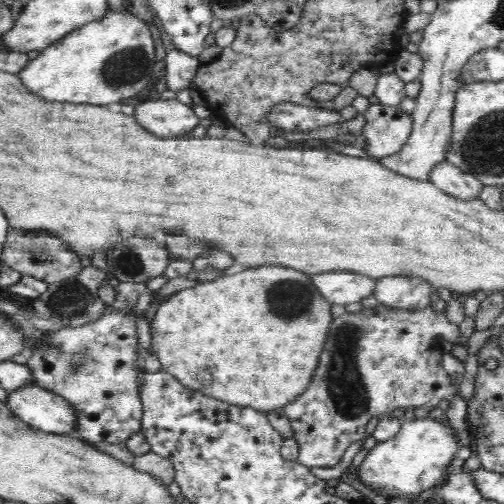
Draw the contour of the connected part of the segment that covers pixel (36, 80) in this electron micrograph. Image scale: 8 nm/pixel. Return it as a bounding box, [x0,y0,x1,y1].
[17,12,155,107]

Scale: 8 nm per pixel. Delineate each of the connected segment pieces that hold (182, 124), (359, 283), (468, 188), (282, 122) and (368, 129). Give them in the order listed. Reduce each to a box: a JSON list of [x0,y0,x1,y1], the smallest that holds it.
[[135,99,200,137],[310,270,377,305],[430,160,483,203],[268,102,343,132],[364,104,414,161]]

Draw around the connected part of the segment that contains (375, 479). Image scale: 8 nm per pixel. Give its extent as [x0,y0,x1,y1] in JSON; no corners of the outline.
[353,418,458,501]

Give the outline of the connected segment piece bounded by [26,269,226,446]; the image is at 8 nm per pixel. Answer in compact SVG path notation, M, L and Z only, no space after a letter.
M193 269L185 276L170 280L156 291L155 297L152 297L153 293L141 294L132 310L109 307L100 318L84 326L57 328L54 336L59 348L56 351L28 355L26 365L34 373L32 383L64 397L78 411L78 428L74 432L78 440L93 446L104 442L120 444L141 432L143 404L141 378L137 376L137 370L142 368L142 362L136 333L138 318L148 312L154 300L162 301L178 290L217 280L225 272Z

